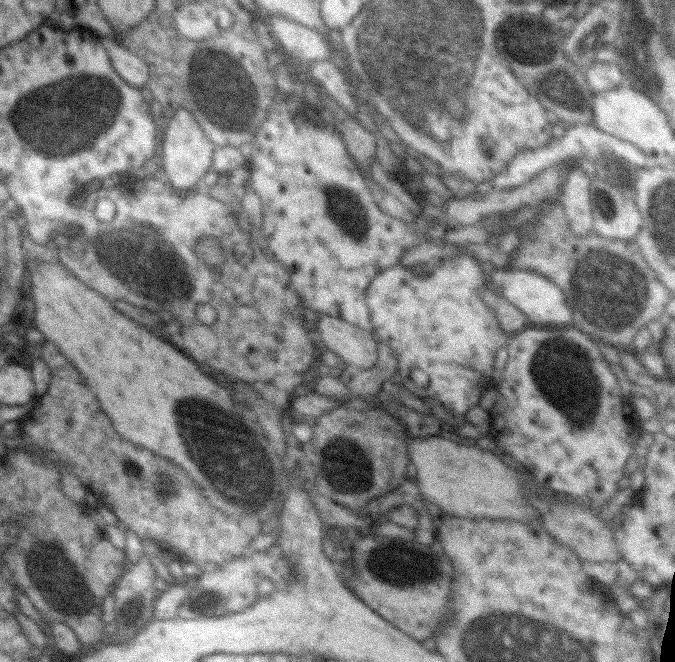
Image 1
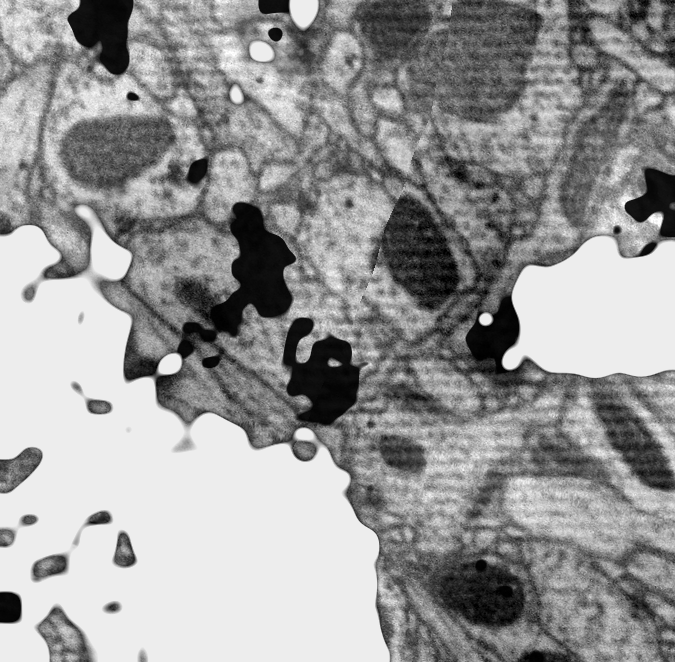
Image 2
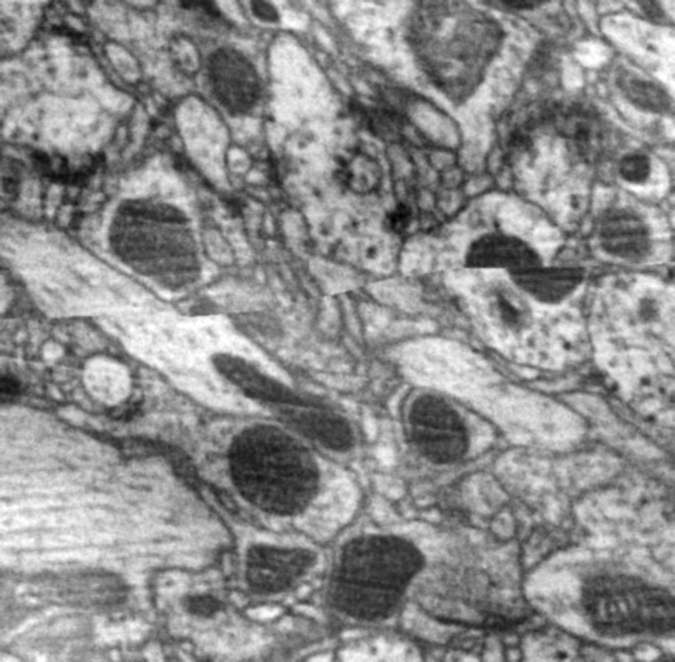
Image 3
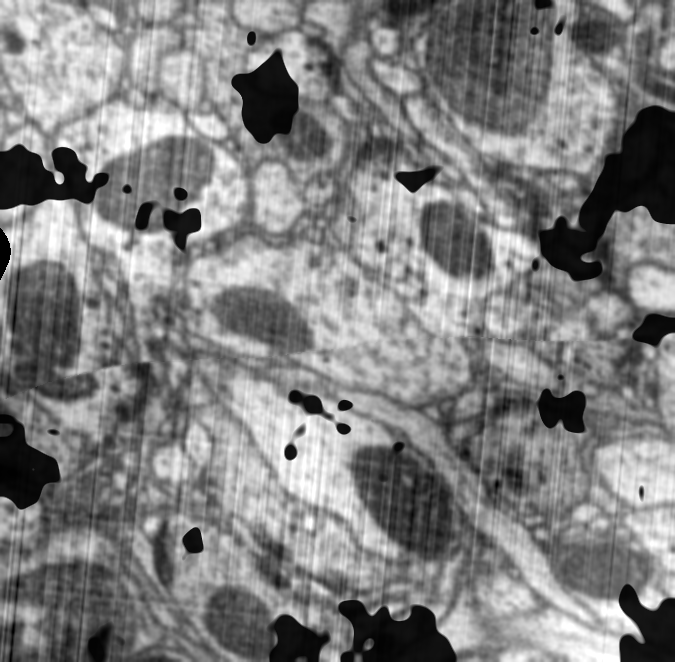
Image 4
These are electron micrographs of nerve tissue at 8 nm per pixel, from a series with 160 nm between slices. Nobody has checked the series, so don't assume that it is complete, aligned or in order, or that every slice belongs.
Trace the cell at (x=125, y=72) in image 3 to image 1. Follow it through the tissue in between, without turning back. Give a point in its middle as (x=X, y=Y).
(x=134, y=70)

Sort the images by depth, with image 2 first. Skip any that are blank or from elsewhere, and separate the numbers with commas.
2, 4, 1, 3

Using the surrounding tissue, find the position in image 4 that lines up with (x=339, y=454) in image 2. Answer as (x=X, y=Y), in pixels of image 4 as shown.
(x=458, y=466)

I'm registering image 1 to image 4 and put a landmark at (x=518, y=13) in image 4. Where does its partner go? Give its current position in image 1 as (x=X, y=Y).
(x=459, y=10)

